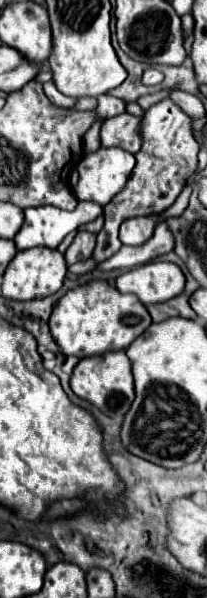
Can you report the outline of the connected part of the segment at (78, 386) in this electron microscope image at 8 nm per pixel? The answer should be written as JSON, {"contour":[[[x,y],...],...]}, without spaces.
{"contour":[[[125,351],[105,353],[103,357],[85,357],[71,375],[71,389],[77,397],[89,401],[109,417],[123,417],[133,403],[133,375]]]}

